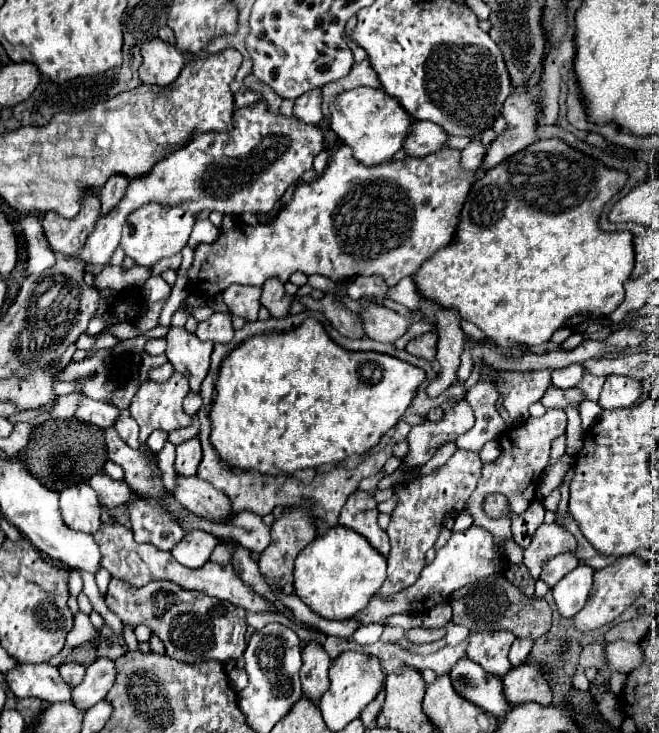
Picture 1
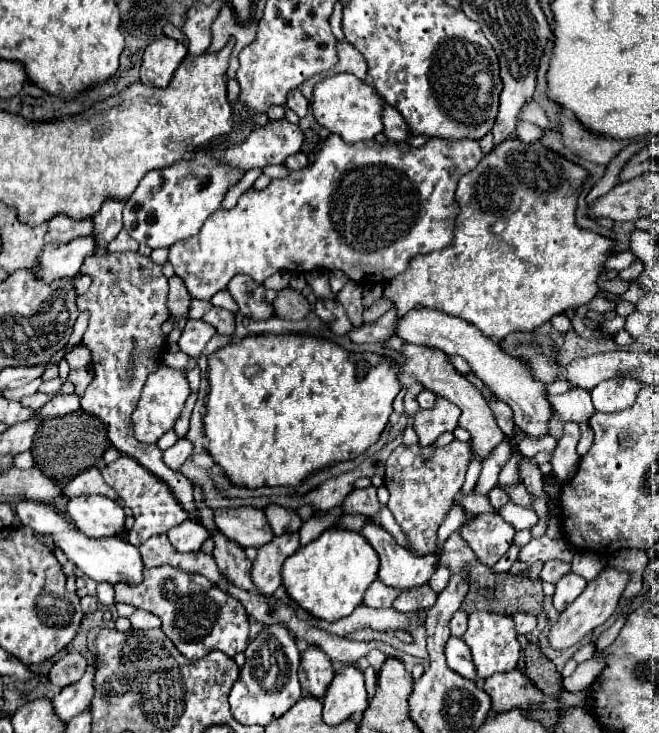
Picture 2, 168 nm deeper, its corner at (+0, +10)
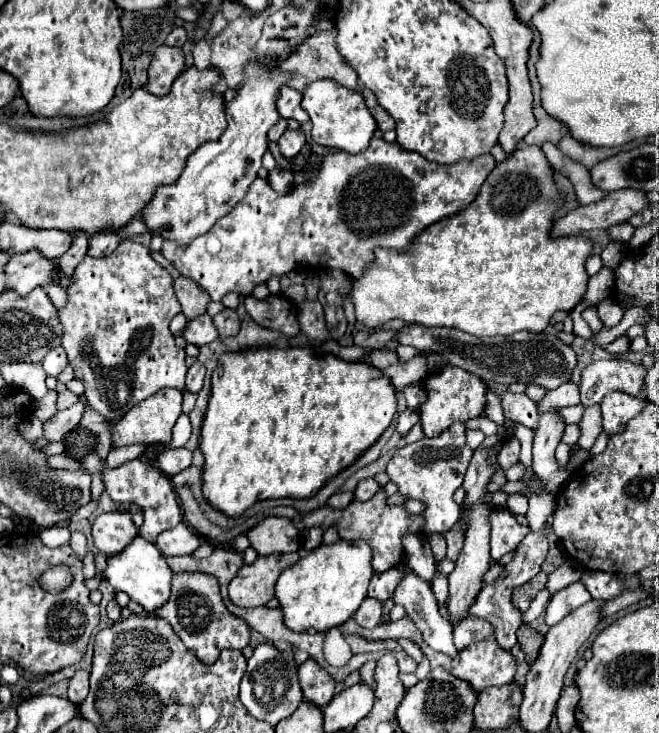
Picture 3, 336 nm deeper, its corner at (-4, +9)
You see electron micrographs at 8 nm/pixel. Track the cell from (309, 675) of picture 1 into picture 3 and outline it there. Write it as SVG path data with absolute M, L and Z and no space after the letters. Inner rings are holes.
M311 657L299 665L299 683L305 699L315 703L317 707L325 707L335 695L333 677Z

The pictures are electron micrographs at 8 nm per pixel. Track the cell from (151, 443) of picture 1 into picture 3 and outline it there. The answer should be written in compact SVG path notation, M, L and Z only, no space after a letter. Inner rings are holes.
M181 415L173 427L173 437L171 437L171 443L169 447L183 447L187 443L191 435L191 423L189 423L189 417L187 415Z

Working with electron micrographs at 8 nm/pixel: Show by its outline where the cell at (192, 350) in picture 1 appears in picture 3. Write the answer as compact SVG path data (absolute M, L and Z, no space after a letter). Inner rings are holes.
M201 315L201 317L197 317L197 319L187 323L187 327L183 331L183 337L185 337L187 343L203 347L203 345L211 343L213 339L217 339L219 333L217 333L211 317L209 315Z

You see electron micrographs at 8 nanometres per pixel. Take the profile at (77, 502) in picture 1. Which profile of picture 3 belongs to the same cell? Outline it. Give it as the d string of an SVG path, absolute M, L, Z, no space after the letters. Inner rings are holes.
M125 511L103 513L95 517L91 525L91 537L95 547L105 555L115 555L137 535L137 527L131 521L131 515Z

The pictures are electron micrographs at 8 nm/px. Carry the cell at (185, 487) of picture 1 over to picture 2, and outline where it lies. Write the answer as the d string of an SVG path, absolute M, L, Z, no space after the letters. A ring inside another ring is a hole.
M259 508L217 510L215 522L229 540L241 542L241 548L261 548L275 538L265 512Z

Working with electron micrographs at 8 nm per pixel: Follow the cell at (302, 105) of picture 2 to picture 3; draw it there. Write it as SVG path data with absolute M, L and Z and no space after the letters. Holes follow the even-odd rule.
M283 87L281 89L281 99L277 101L279 115L285 117L285 119L297 119L299 123L305 123L309 119L309 115L301 107L301 99L303 99L301 91L295 91L291 87Z

